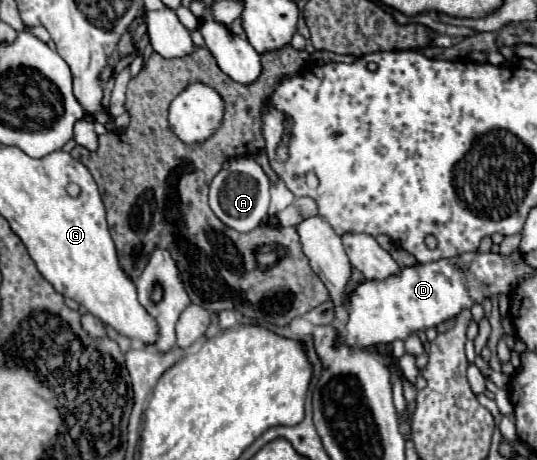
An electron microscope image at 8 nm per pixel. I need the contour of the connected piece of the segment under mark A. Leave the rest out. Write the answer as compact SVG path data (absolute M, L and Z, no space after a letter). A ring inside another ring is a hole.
M248 155L232 159L228 169L222 169L210 183L208 195L210 209L214 215L238 233L250 233L258 225L264 225L268 219L268 203L270 203L270 181L262 167Z

